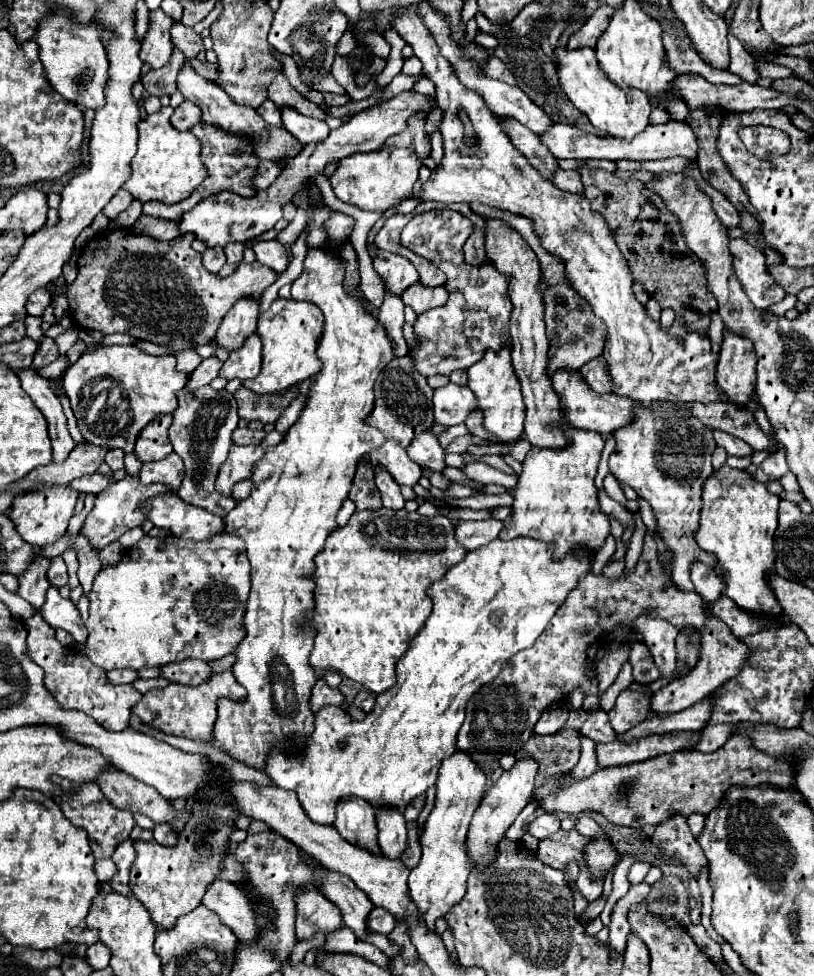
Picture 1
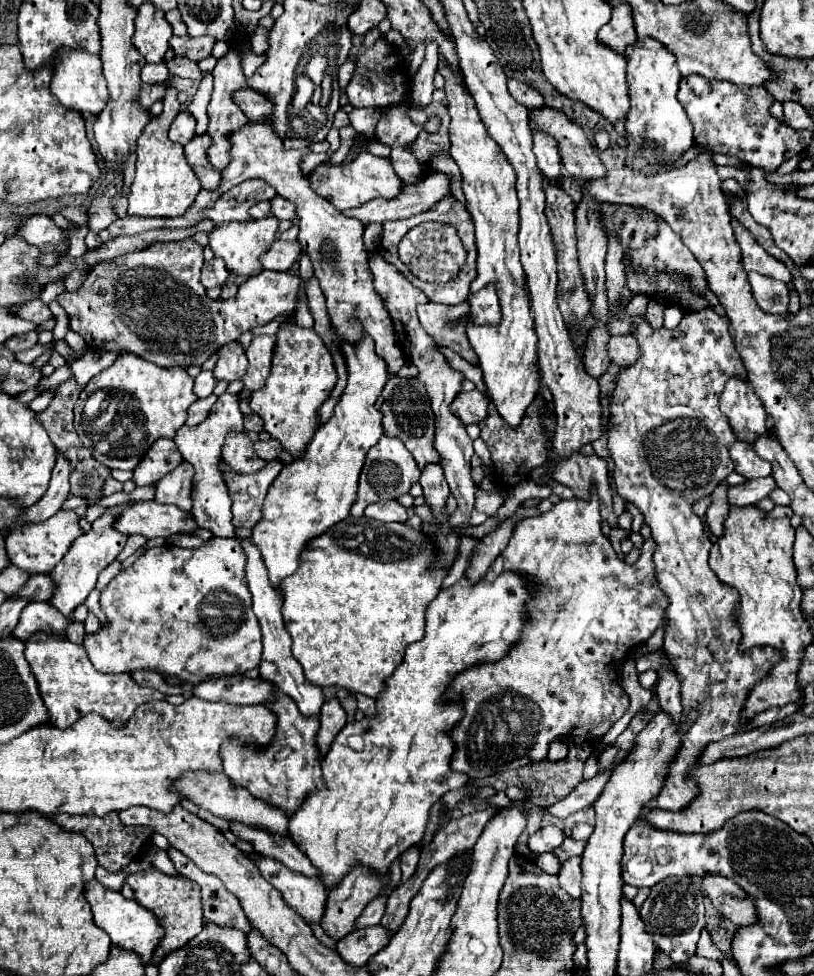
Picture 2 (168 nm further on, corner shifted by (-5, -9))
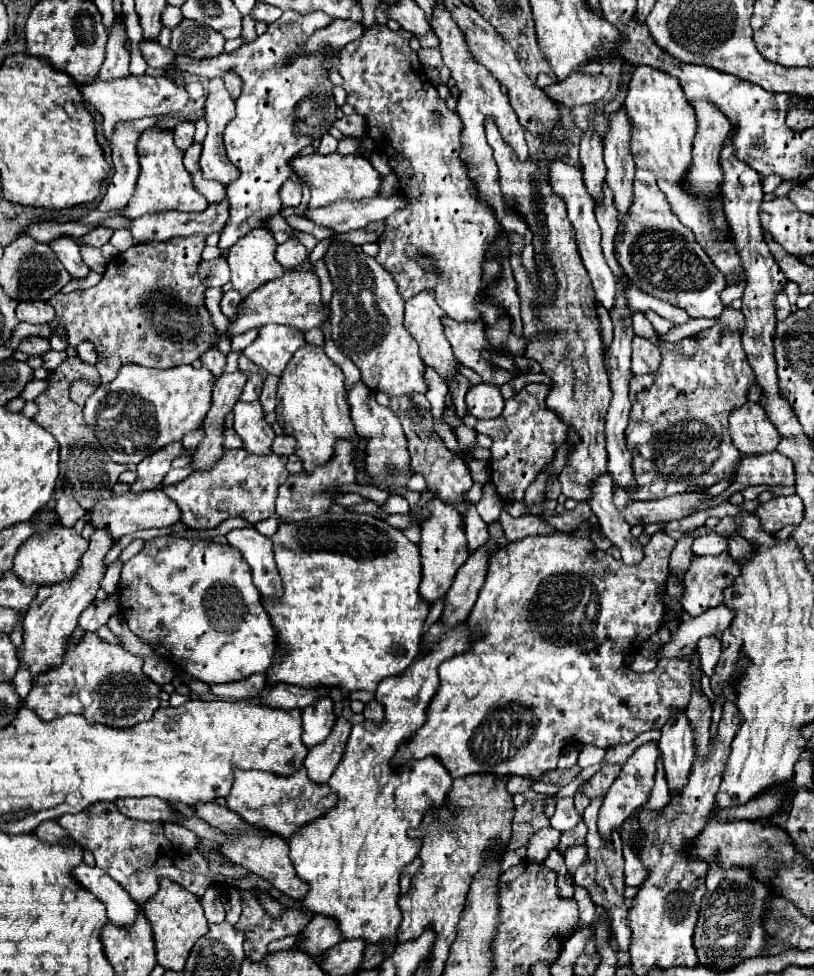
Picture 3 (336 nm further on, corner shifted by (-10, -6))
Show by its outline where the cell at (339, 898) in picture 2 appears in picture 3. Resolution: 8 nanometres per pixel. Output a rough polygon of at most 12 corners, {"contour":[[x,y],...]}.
{"contour":[[312,918],[302,932],[310,956],[342,942],[330,918]]}

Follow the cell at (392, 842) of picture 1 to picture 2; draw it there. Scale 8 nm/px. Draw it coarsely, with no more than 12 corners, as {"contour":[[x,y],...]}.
{"contour":[[419,849],[401,855],[403,883],[413,877],[419,863]]}

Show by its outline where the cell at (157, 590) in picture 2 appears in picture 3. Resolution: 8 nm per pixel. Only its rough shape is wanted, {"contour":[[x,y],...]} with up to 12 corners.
{"contour":[[160,536],[120,610],[202,682],[266,672],[274,628],[238,550]]}

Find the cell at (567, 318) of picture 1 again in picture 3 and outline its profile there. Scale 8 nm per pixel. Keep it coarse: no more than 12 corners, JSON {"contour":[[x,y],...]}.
{"contour":[[634,336],[634,374],[658,370],[662,358],[656,344]]}

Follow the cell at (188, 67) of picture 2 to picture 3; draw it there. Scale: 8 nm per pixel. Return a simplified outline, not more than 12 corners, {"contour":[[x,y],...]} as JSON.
{"contour":[[142,40],[144,60],[152,68],[174,70],[174,50]]}

